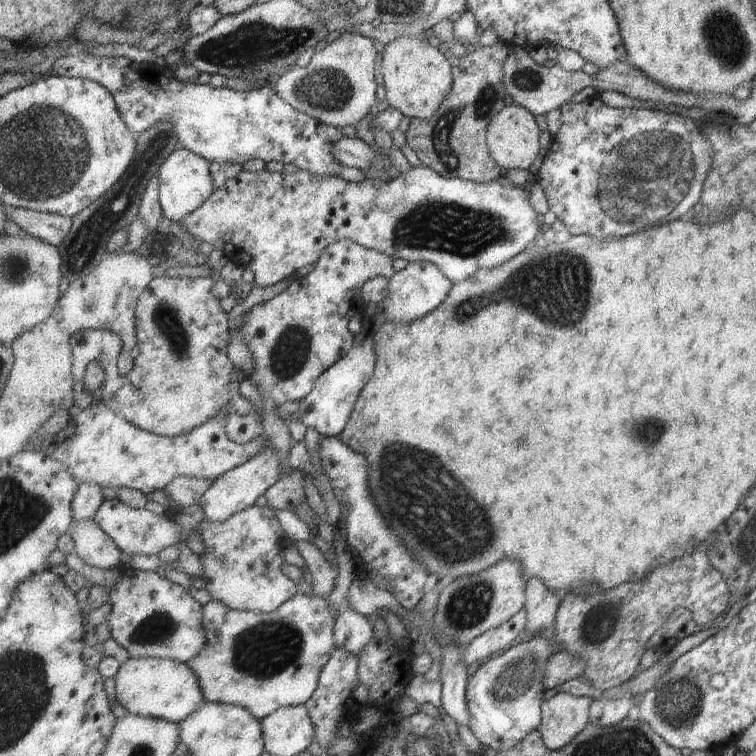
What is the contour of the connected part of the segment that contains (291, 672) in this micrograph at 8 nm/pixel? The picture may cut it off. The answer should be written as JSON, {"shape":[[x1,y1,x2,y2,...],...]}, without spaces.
{"shape":[[298,593,271,613,232,609,223,602,211,600,204,605,204,626,209,646,186,664,199,676,207,701,247,708,257,719,263,720,277,710,306,705,313,698,320,685,321,672,337,648,335,629,338,611,330,610,329,598,313,594]]}

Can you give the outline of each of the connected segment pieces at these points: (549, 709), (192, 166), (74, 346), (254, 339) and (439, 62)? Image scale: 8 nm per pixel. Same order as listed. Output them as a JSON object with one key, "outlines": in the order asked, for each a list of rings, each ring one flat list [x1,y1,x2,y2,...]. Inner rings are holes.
{"outlines":[[[557,694,544,702,540,734,549,750,569,746,590,724,591,697]],[[184,147,167,158,161,166,159,179,160,204,164,217,174,222,183,221,189,214,204,206,217,190,216,180,212,174,212,162]],[[159,276,153,278,148,290,141,294,140,305,136,309,136,328,138,347,133,370,126,376,120,376,118,372,118,358,124,347,123,341,116,334,108,330,90,329,81,330,73,334,71,338,71,350,73,350,73,390,75,390,75,404,79,409,86,409,91,404,103,402,113,412,121,414,128,422,140,427,149,433,161,437,174,438,189,434,193,430,203,426,217,416,221,410,229,408,229,424,227,431,229,437,238,444,247,444,255,438,265,434,263,422,259,420,259,414,255,412,255,406,251,400,247,400,239,392,239,374,232,360,228,356,229,340,229,316,221,308,221,300,213,296,213,278,171,278],[91,362,99,362,104,366,106,378,103,388,93,396,85,388,85,372]],[[343,238,329,244,312,272,293,281,275,298,255,305,244,316,242,327,243,340,247,342,255,360,255,372,250,380,257,391,269,396,277,406,307,398,315,388,317,380,351,352,354,335,349,330,349,322,353,316,365,317,370,310,361,296,363,286,377,276,391,279,395,274,393,260,387,254]],[[424,36,399,38,385,48,379,67,389,106,397,108,411,120,430,120,455,86,450,55,443,54,433,39]]]}

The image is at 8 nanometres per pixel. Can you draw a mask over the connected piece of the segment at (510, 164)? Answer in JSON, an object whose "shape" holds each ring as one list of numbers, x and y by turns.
{"shape":[[514,102,505,106,501,113,493,118,492,125,488,127,489,152,504,172,507,170,528,170,529,166,537,160,537,154,541,150,541,144,539,144,541,133,535,115,527,108]]}

